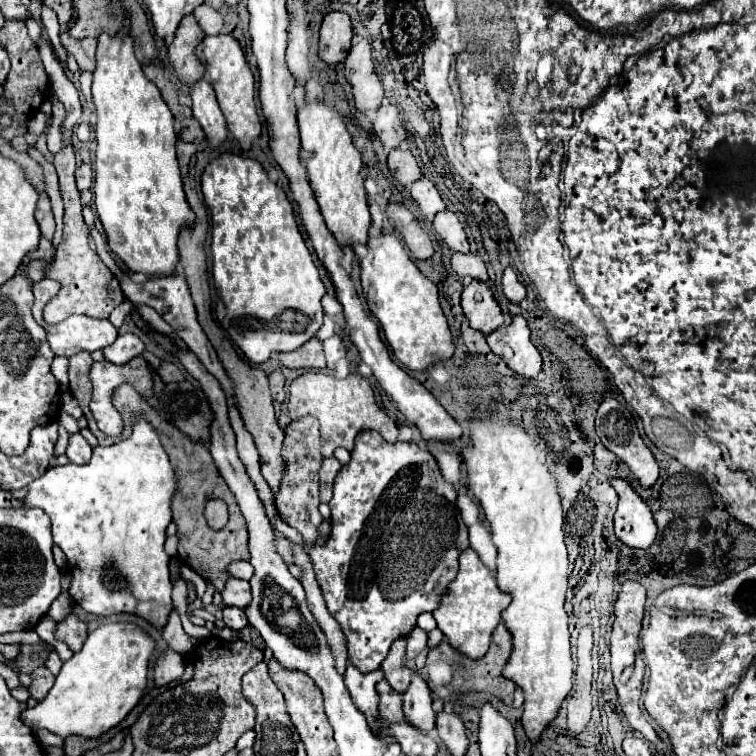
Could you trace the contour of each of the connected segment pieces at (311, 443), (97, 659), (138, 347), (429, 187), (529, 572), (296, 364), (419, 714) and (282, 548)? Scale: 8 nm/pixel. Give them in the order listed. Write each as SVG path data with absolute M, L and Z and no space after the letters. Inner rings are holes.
M305 416L299 420L293 420L283 428L283 462L285 462L285 474L281 480L281 486L275 494L275 508L279 510L279 516L285 524L297 528L307 546L313 546L319 538L319 526L323 522L323 516L319 514L319 468L325 456L321 454L321 438L319 438L319 422L313 416Z
M109 622L99 626L87 636L83 648L63 664L43 702L25 710L21 720L33 730L47 728L61 738L69 734L85 738L101 736L141 702L155 646L155 640L133 622Z
M123 334L111 346L107 346L103 352L109 362L125 364L131 358L143 354L143 342L135 334Z
M419 178L417 182L413 182L413 184L409 186L409 192L411 192L411 198L419 204L421 212L423 212L427 218L431 218L431 216L435 216L437 212L445 210L445 202L443 202L443 198L439 196L437 186L435 186L429 178Z
M485 416L485 418L469 418L469 444L461 448L465 464L467 464L467 484L473 496L485 510L485 518L491 526L493 544L497 546L497 584L507 590L513 600L503 610L503 620L513 634L513 652L505 666L505 676L523 688L525 694L525 712L523 726L531 740L537 740L543 728L557 716L557 710L563 698L571 692L573 680L573 660L569 646L569 630L567 630L567 614L563 610L565 592L567 592L567 548L565 548L565 532L563 532L563 506L557 490L557 480L551 474L549 466L539 462L541 450L537 442L525 432L521 424Z
M311 338L297 350L279 354L279 360L287 368L307 368L307 370L323 370L325 368L323 346L317 338Z
M419 672L413 674L409 688L403 692L405 720L425 732L435 728L435 712L431 708L431 690Z
M275 538L275 550L277 550L277 554L283 558L283 562L287 564L287 566L293 566L295 562L293 562L293 546L291 546L291 542L287 540L287 538Z

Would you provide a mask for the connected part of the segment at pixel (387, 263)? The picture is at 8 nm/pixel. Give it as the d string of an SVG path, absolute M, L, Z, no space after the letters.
M381 232L377 238L367 240L367 256L361 258L361 284L363 284L363 292L367 298L369 310L381 322L387 342L393 348L395 358L403 366L407 366L411 370L427 370L431 364L435 364L435 354L439 360L445 360L453 354L455 346L451 342L447 318L439 306L437 286L419 272L419 268L411 260L409 252L405 250L403 242L393 232Z

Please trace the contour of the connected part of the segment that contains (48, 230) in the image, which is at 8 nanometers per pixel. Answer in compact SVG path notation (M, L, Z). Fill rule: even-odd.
M41 194L39 202L37 202L37 210L35 210L35 220L41 228L41 236L47 240L53 240L53 232L55 232L55 218L51 212L51 204L49 198L45 194Z

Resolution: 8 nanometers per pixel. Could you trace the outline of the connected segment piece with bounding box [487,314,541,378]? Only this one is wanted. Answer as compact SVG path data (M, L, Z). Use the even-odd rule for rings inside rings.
M521 314L513 316L507 326L491 332L487 344L517 374L531 378L541 370L541 354L531 344L531 330Z

